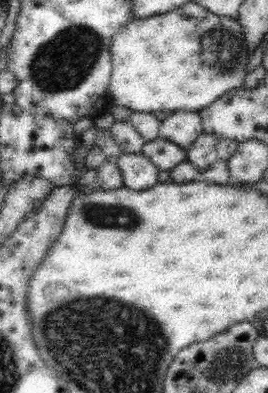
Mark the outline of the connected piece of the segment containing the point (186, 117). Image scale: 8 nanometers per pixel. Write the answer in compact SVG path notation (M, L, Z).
M174 111L160 123L158 135L186 151L202 133L203 123L198 111Z

